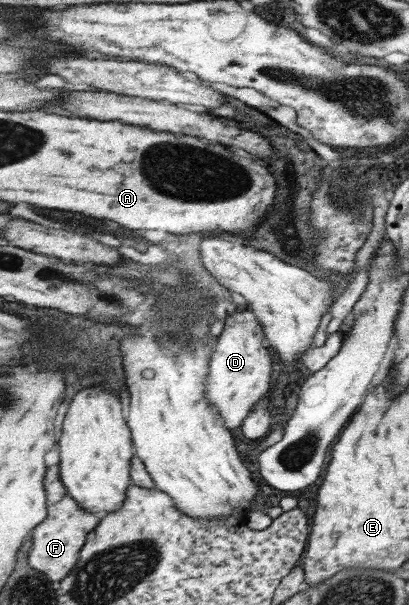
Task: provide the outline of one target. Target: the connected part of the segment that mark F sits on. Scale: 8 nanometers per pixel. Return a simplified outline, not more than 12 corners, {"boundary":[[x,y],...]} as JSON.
{"boundary":[[46,475],[49,514],[33,531],[29,564],[58,584],[77,567],[102,515]]}

